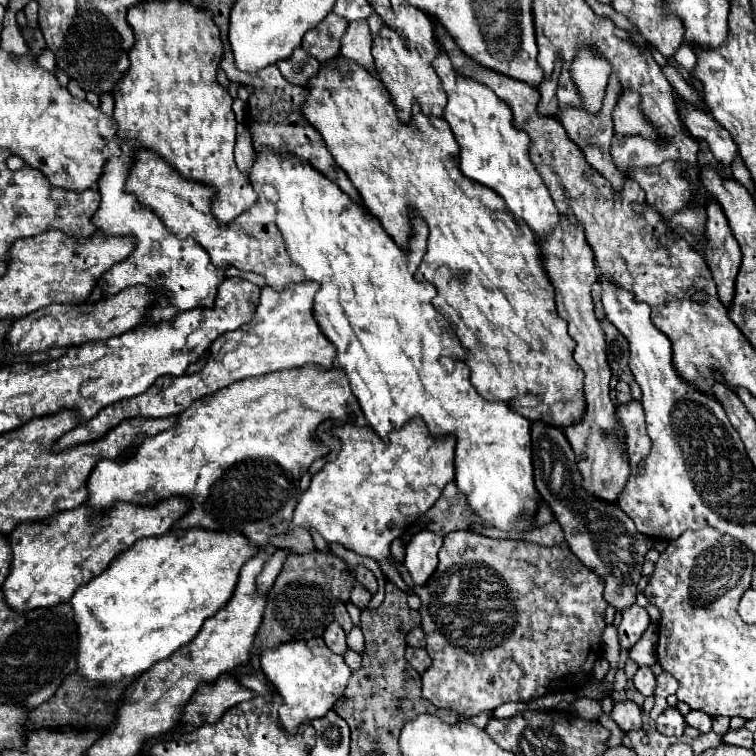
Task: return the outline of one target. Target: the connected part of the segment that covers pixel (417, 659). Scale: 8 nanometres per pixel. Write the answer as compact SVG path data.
M408 647L406 649L406 661L410 661L410 665L418 671L418 673L424 673L430 665L430 657L424 649L414 649L414 647Z

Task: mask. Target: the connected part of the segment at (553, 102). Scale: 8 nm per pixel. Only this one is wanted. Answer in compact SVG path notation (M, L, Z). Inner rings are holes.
M550 73L544 77L544 81L538 85L540 101L538 101L538 113L544 117L556 117L558 113L558 99L556 99L556 85L558 85L558 73Z

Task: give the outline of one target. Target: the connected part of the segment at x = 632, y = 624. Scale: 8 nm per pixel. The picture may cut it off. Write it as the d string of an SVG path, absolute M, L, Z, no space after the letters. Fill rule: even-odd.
M632 605L630 609L626 609L626 613L622 613L622 623L618 627L620 647L630 651L634 643L642 637L642 633L648 629L648 625L650 625L650 617L644 607Z

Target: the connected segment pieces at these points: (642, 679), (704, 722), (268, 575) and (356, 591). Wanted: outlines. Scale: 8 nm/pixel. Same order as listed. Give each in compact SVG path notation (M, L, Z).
M640 667L634 675L634 687L644 695L652 695L654 693L654 681L656 681L656 675L652 673L650 667Z
M690 711L690 713L686 715L686 723L688 723L690 727L698 729L700 733L708 733L708 731L712 729L712 719L710 719L706 713L702 713L702 711Z
M276 549L276 551L272 553L272 557L264 563L266 567L262 569L262 573L258 575L258 581L256 581L260 593L266 593L266 591L272 589L276 577L278 577L280 571L282 571L282 565L284 565L288 553L290 553L290 551L286 551L286 549Z
M355 581L354 589L352 589L352 601L353 603L362 611L364 607L366 607L366 603L370 601L372 598L371 594L358 583Z

